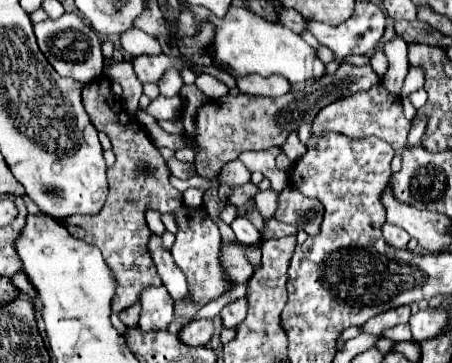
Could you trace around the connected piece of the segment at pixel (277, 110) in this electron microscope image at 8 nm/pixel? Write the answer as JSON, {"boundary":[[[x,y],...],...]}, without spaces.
{"boundary":[[[341,63],[333,75],[325,73],[315,81],[309,81],[303,89],[289,91],[281,97],[257,97],[257,95],[239,93],[239,95],[225,95],[219,99],[211,99],[197,109],[197,117],[195,117],[197,133],[193,137],[195,169],[197,169],[197,175],[213,181],[213,189],[206,193],[206,196],[212,197],[206,197],[205,207],[209,217],[218,225],[222,240],[237,241],[231,227],[219,219],[225,203],[221,203],[220,199],[215,197],[218,196],[217,188],[220,186],[215,182],[215,177],[221,171],[221,167],[229,161],[235,161],[243,151],[261,151],[275,145],[283,145],[291,131],[297,131],[301,123],[313,121],[315,115],[325,105],[337,99],[367,91],[371,89],[371,85],[377,85],[377,83],[379,83],[379,75],[371,69],[371,65],[357,67],[351,63]]]}

